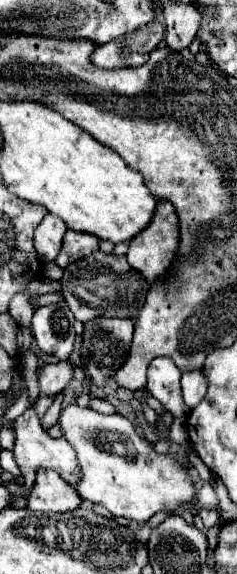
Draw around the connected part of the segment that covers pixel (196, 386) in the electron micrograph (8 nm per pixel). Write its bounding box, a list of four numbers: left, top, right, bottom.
[181,370,207,408]

